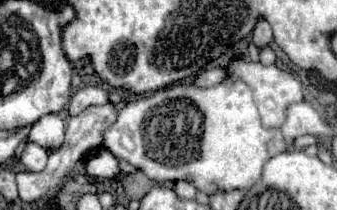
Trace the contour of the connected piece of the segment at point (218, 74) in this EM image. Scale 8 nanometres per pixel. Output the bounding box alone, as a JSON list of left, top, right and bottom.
[195,67,227,87]

